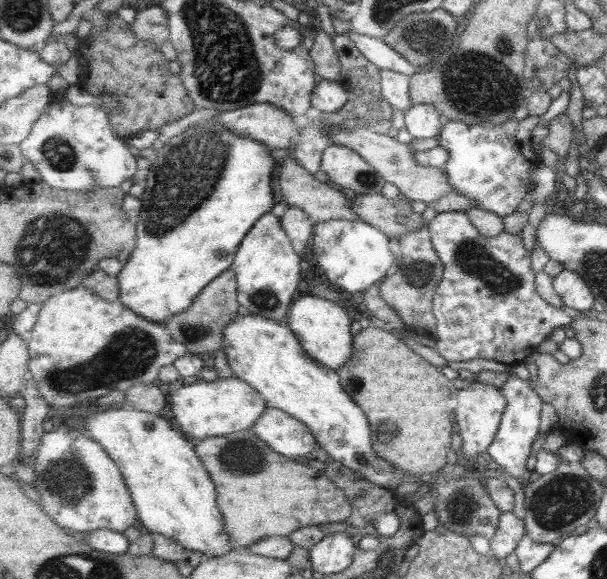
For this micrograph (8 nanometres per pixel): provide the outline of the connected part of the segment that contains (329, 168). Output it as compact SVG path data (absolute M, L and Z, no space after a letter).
M336 143L324 150L321 170L330 176L333 185L351 194L380 194L382 193L382 187L387 182L357 151L346 146L339 146Z

